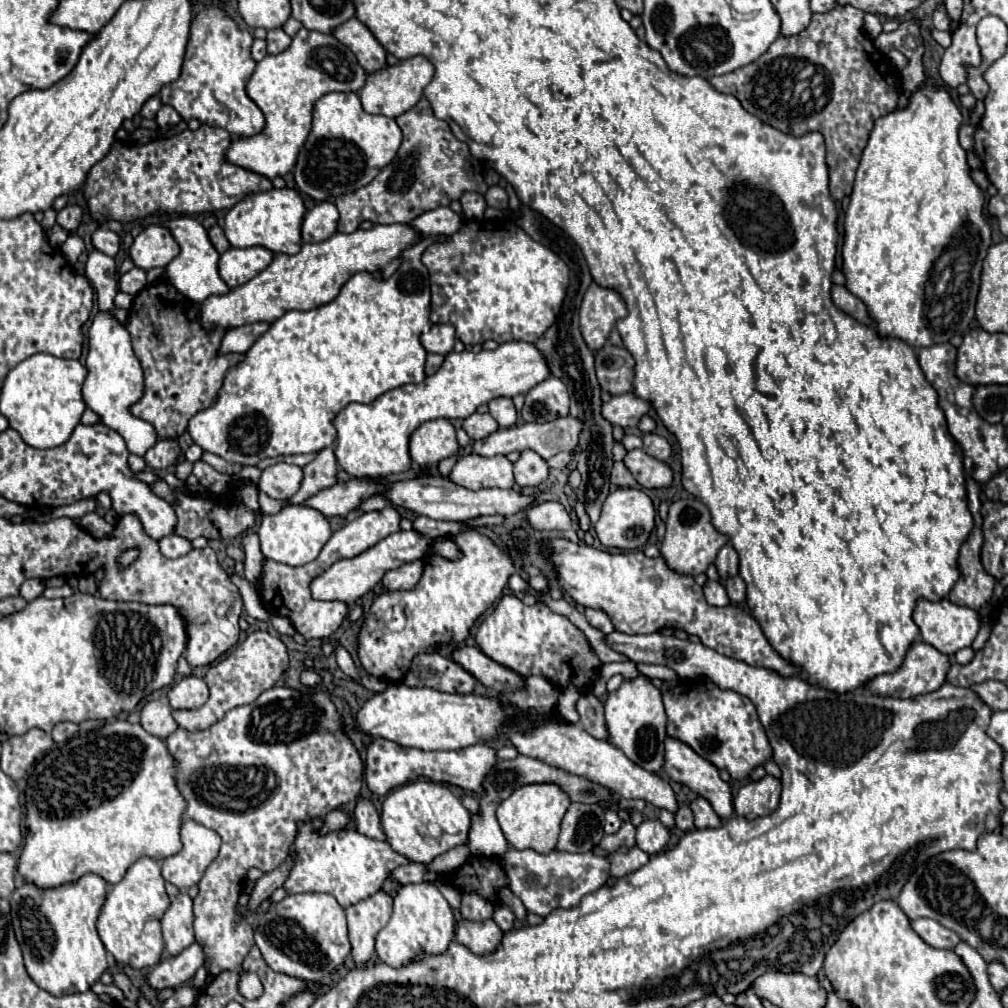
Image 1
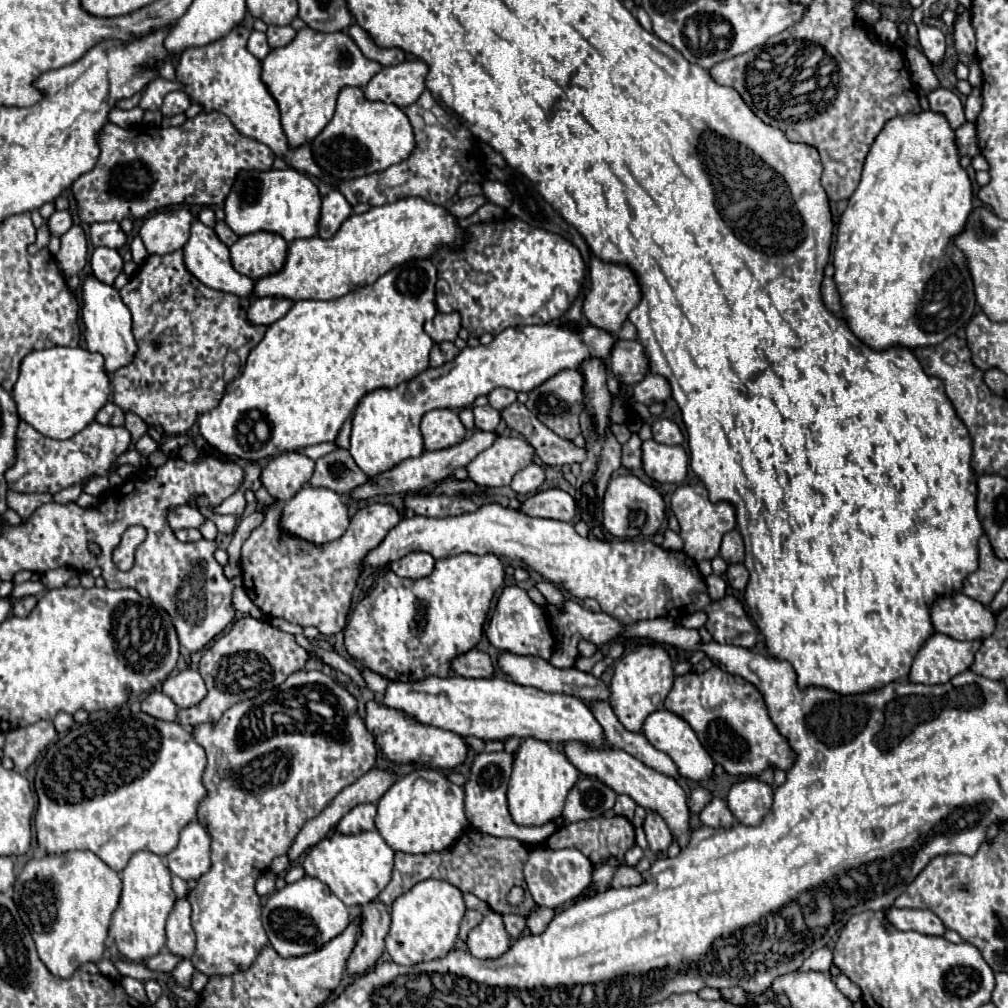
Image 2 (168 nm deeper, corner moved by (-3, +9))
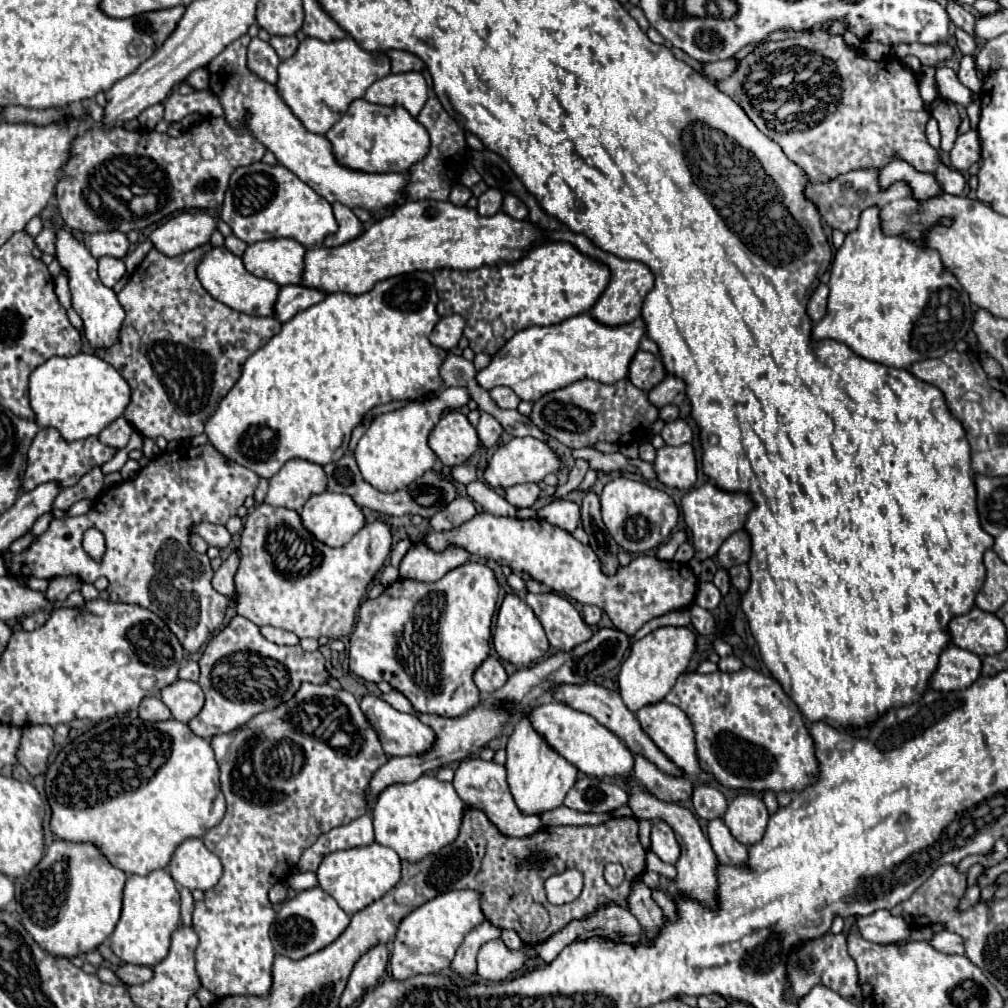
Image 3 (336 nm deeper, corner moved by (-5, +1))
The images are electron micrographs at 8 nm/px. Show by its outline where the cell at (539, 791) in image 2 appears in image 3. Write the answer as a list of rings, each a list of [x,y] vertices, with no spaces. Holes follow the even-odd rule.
[[[520,718],[514,724],[514,732],[508,740],[506,752],[508,752],[506,772],[508,772],[510,792],[522,814],[542,814],[562,806],[568,790],[578,780],[578,768],[570,764],[566,758],[562,758],[560,754],[556,754],[544,742],[544,738],[540,738],[540,734],[532,730],[526,718]]]

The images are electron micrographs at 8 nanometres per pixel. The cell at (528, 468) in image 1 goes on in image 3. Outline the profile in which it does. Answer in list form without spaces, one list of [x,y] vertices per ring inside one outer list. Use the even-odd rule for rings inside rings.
[[[530,482],[530,484],[516,484],[516,486],[510,486],[506,490],[506,500],[512,506],[526,508],[526,506],[532,506],[536,502],[538,494],[540,494],[540,488],[534,482]]]

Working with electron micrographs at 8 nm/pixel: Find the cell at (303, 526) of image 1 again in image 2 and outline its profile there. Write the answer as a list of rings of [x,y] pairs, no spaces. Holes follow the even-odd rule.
[[[304,486],[294,498],[290,498],[284,504],[280,524],[282,524],[282,530],[288,534],[294,534],[294,536],[304,538],[314,544],[324,544],[324,542],[340,538],[346,532],[346,528],[350,524],[350,516],[348,516],[348,508],[342,502],[338,492],[326,490],[326,488]]]

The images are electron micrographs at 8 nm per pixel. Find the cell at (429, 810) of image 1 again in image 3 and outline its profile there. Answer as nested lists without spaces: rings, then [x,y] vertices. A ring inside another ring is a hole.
[[[424,774],[410,784],[392,784],[378,796],[372,808],[376,842],[392,848],[402,860],[420,862],[456,840],[464,810],[466,806],[454,786],[450,782],[440,782],[430,774]]]

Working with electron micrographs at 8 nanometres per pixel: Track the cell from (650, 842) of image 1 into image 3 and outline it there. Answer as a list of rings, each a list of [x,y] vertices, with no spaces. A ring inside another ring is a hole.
[[[654,822],[652,824],[652,846],[650,850],[664,862],[676,864],[680,856],[680,846],[674,838],[672,828],[666,822]]]

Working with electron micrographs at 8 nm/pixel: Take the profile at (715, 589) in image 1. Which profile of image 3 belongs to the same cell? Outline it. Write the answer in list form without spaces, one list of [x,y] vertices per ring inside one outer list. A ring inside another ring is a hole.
[[[704,582],[700,584],[698,588],[698,594],[696,594],[696,604],[706,608],[706,610],[714,610],[722,600],[722,594],[720,590],[712,584],[712,582]]]

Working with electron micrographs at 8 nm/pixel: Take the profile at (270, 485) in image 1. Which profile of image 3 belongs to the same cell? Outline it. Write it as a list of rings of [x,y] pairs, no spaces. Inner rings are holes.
[[[288,460],[276,476],[270,478],[266,504],[300,510],[312,494],[326,490],[322,466],[308,460]]]

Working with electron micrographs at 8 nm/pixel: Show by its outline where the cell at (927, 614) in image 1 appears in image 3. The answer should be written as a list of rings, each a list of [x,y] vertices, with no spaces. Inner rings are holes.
[[[974,606],[968,614],[954,616],[948,624],[952,642],[978,656],[998,654],[1006,646],[1004,624],[990,612]]]

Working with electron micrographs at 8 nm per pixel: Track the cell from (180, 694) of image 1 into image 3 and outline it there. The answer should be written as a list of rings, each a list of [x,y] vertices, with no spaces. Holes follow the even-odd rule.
[[[176,680],[162,690],[162,702],[170,708],[174,720],[188,722],[202,710],[204,692],[196,682]]]

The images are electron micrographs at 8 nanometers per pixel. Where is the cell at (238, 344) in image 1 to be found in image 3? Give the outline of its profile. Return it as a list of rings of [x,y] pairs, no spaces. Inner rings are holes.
[[[282,286],[278,292],[278,300],[274,304],[274,318],[284,324],[288,322],[292,316],[296,316],[298,312],[318,304],[326,294],[306,288],[306,286]]]

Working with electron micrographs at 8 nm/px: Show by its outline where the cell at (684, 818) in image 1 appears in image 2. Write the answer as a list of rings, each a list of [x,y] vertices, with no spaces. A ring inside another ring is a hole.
[[[696,788],[696,790],[692,790],[692,794],[690,794],[688,806],[690,806],[690,810],[692,810],[694,814],[698,814],[698,812],[710,802],[710,798],[712,798],[712,792],[710,792],[710,790],[706,790],[706,788]]]

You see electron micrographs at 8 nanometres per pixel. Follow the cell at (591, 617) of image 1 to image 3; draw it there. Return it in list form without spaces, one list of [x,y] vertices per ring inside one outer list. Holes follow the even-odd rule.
[[[584,606],[584,610],[582,610],[582,616],[584,616],[586,624],[590,624],[590,626],[596,626],[596,624],[600,622],[600,618],[602,618],[602,610],[600,610],[598,606]]]

